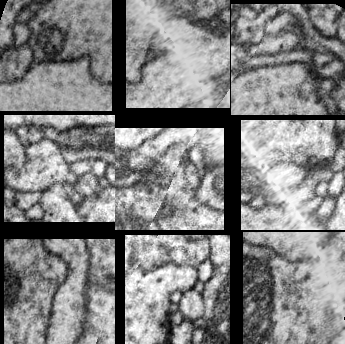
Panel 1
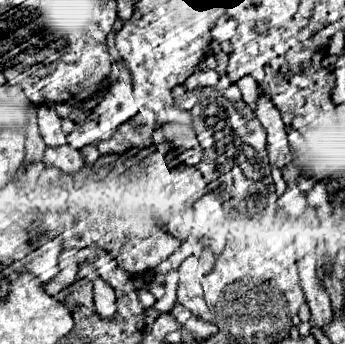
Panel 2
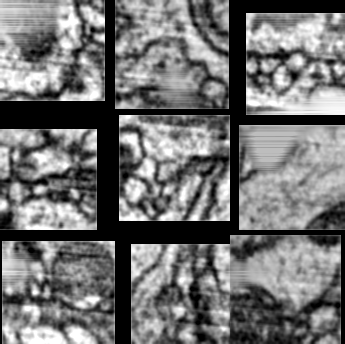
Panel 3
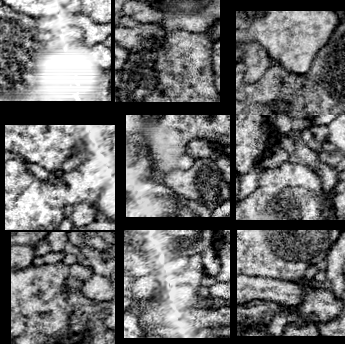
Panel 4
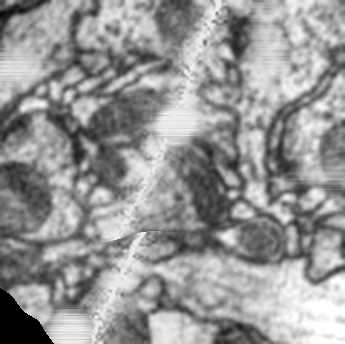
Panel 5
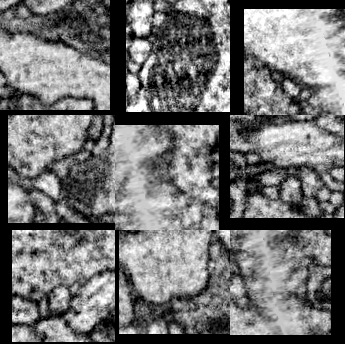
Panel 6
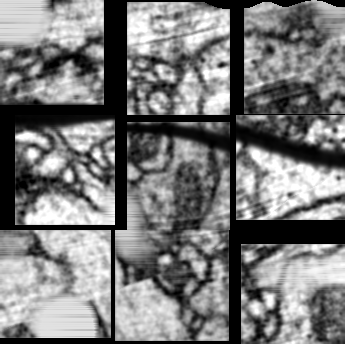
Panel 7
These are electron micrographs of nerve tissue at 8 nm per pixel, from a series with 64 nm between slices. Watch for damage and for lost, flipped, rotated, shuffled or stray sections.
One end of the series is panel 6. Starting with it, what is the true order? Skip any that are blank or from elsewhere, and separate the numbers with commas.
6, 1, 7, 3, 5, 2, 4

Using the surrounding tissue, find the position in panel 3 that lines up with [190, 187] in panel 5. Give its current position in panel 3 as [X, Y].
[194, 123]

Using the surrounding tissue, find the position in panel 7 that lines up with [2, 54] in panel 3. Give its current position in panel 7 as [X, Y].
[249, 78]

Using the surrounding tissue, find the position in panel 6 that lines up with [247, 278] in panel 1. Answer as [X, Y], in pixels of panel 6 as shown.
[173, 93]

